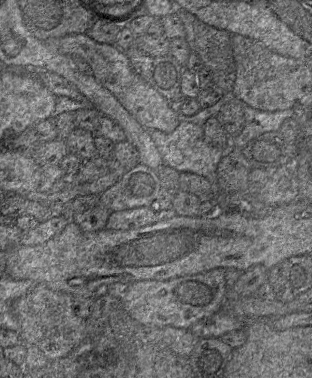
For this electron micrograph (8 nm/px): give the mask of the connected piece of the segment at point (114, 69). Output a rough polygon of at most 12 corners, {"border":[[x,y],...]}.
{"border":[[86,33],[49,38],[78,56],[147,130],[171,133],[180,113],[116,45]]}

